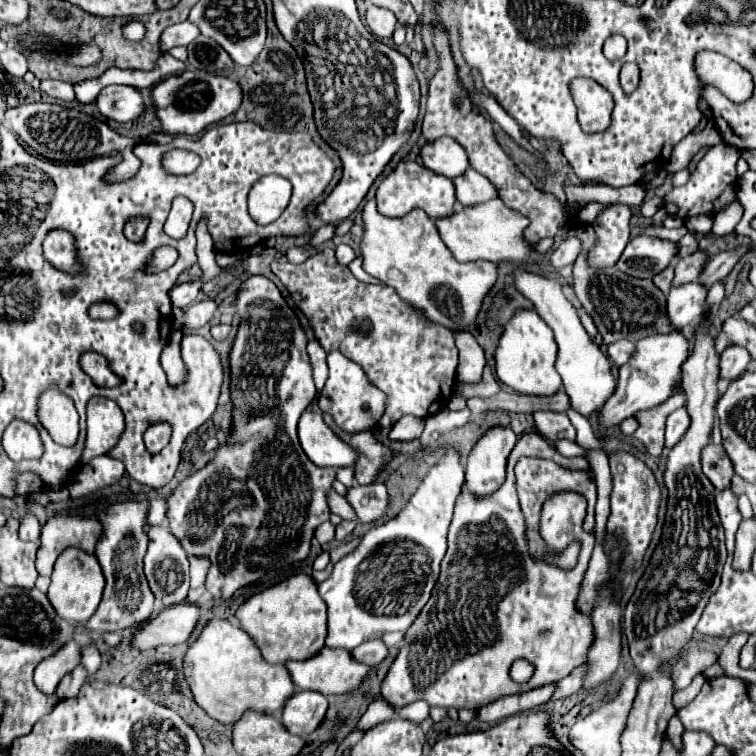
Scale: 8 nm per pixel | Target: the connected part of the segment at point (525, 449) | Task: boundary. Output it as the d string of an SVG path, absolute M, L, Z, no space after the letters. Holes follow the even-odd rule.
M529 431L525 433L515 449L511 451L509 463L507 463L507 481L503 487L497 489L491 497L471 497L467 489L461 491L457 503L455 503L455 515L449 527L449 549L441 565L439 581L435 583L431 601L423 607L423 613L417 617L415 625L405 635L405 645L401 647L397 659L393 661L381 693L393 707L405 707L413 701L427 701L429 705L437 707L453 707L453 709L469 709L477 711L483 705L489 705L489 701L497 701L501 697L519 693L519 691L531 691L541 685L557 683L563 677L567 677L575 667L585 663L587 649L591 645L591 617L583 615L577 607L577 595L579 585L583 581L583 573L587 571L587 563L593 551L595 535L587 535L581 525L585 517L587 501L585 497L577 493L559 492L559 495L551 497L547 505L543 507L541 517L541 535L547 541L551 549L565 549L571 541L581 544L581 555L575 571L561 571L553 569L551 565L543 565L539 561L533 561L529 557L528 543L523 539L523 511L517 501L517 489L515 489L515 463L521 457L541 457L551 459L561 467L567 469L579 469L579 471L591 471L591 465L587 459L581 457L563 457L547 439L543 439L539 433ZM515 659L527 659L535 665L535 675L527 685L517 685L509 677L509 667Z

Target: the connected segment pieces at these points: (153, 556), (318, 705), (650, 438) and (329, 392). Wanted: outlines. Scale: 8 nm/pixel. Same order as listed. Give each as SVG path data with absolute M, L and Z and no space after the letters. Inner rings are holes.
M165 525L151 527L149 529L149 551L145 555L145 577L149 581L149 587L155 595L155 599L163 607L177 605L185 601L189 591L189 559L183 553L183 547L179 545L179 539L171 535L171 531Z
M295 693L295 697L291 697L291 701L287 701L287 705L283 707L281 721L289 733L305 737L321 725L327 707L329 701L321 693Z
M675 389L673 395L663 401L661 405L653 407L653 409L645 409L645 411L637 411L635 419L639 423L639 427L635 429L633 437L639 439L647 453L652 456L660 456L663 451L663 433L665 433L665 419L669 413L673 413L675 409L685 405L685 395L681 389Z
M331 351L327 355L327 365L329 365L329 379L323 391L319 393L319 407L323 409L323 413L329 413L335 419L335 423L345 431L367 431L377 427L381 415L385 413L383 411L387 399L385 393L381 393L381 389L371 385L363 369L339 351ZM363 405L369 405L369 409L363 409Z

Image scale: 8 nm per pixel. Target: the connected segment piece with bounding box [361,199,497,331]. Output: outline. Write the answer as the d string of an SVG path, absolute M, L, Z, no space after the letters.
M367 201L363 207L365 235L361 239L363 269L391 285L397 295L413 309L421 311L427 321L443 325L451 331L463 331L475 325L483 299L497 281L497 267L489 261L459 263L441 241L435 221L421 209L411 211L407 217L391 219L383 217L375 201Z

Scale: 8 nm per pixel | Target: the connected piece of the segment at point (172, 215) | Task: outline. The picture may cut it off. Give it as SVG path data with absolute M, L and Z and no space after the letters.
M175 197L173 209L170 210L164 231L174 239L181 239L187 234L192 219L193 205L187 197Z

